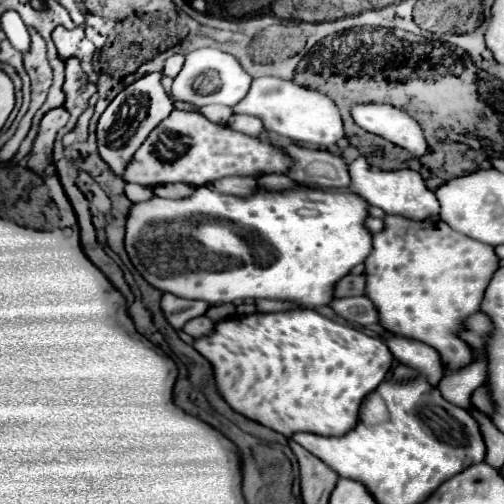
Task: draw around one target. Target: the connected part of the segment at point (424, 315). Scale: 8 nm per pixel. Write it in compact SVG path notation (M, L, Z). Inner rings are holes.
M385 214L385 228L373 234L373 250L365 258L365 296L379 312L379 324L395 336L413 338L435 348L441 356L443 370L461 370L465 360L473 358L473 348L457 334L465 330L465 318L475 314L483 302L485 288L499 268L499 258L491 244L467 238L455 232L441 218L411 220L405 216Z

